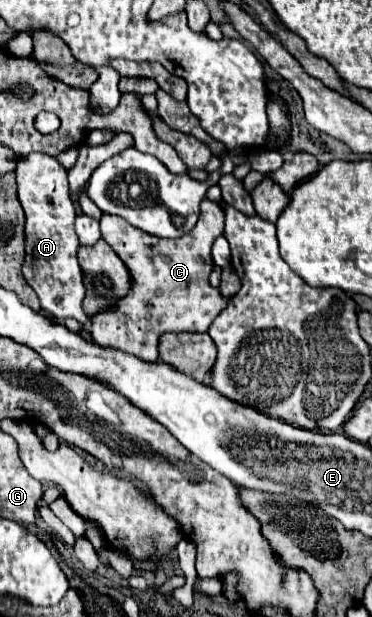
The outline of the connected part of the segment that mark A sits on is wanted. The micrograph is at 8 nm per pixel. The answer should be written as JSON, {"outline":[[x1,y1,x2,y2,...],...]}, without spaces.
{"outline":[[32,152,18,162,16,168,18,200,26,214,26,258,24,258,24,278,34,288,40,298,42,310,50,312,56,320,76,318,86,324,88,316,82,310,82,300,86,294,82,282,82,268,76,260,76,250,80,246,74,232,74,204,68,194,66,170,52,156]]}

